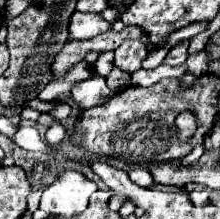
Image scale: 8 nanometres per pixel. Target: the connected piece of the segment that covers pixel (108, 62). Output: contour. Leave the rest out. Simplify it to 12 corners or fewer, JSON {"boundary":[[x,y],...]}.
{"boundary":[[101,52],[93,70],[107,76],[113,66],[113,52]]}

